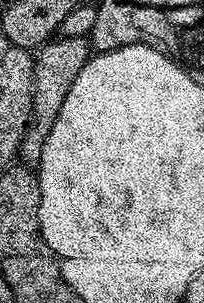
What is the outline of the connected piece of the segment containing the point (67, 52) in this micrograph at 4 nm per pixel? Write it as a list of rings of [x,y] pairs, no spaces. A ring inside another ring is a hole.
[[[65,36],[53,38],[35,53],[32,121],[24,131],[18,153],[19,159],[25,165],[39,165],[42,146],[46,146],[46,138],[54,126],[54,118],[58,118],[58,110],[62,110],[62,102],[66,102],[66,94],[70,94],[70,86],[74,86],[74,78],[78,78],[82,66],[86,66],[89,59],[90,44],[85,38],[66,38]]]

